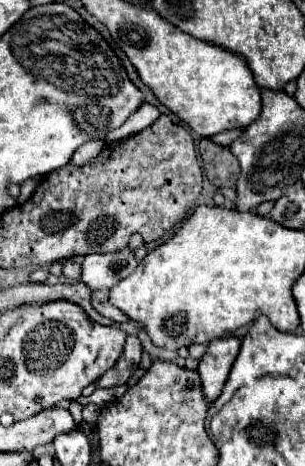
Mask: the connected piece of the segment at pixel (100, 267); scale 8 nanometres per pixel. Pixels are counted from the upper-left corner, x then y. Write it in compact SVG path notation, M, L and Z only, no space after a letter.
M129 248L113 254L91 254L83 258L81 282L91 290L111 288L125 280L137 268L137 264L139 260Z

